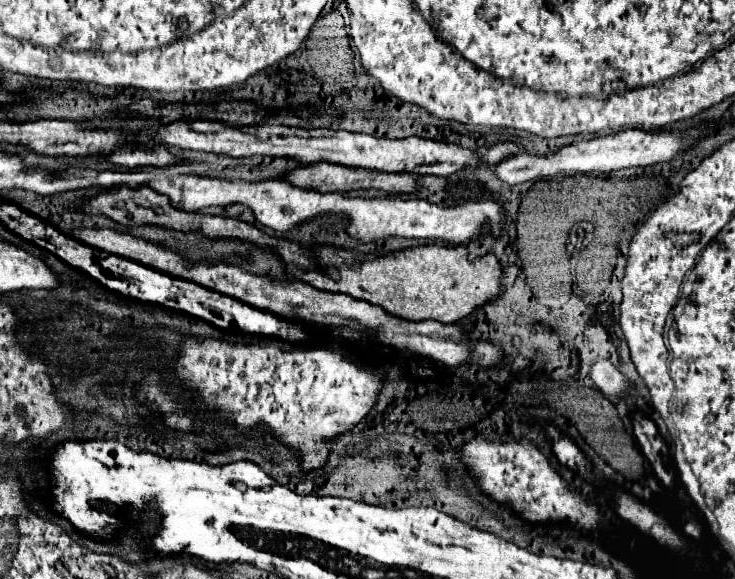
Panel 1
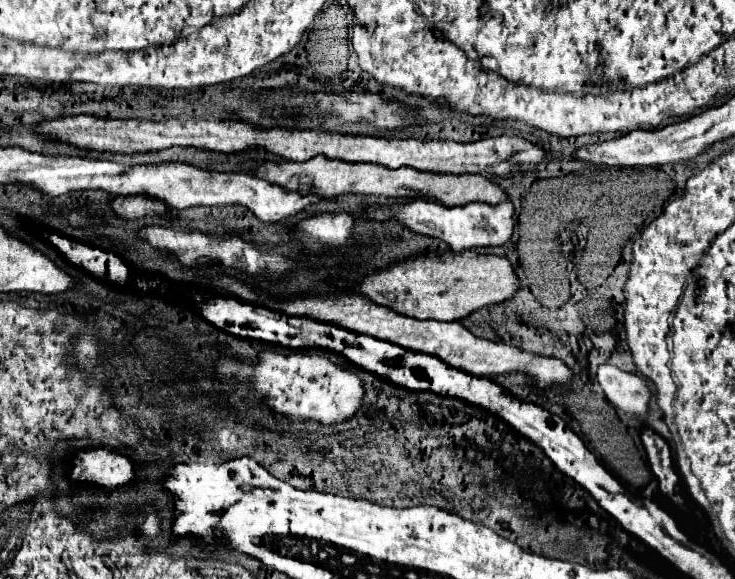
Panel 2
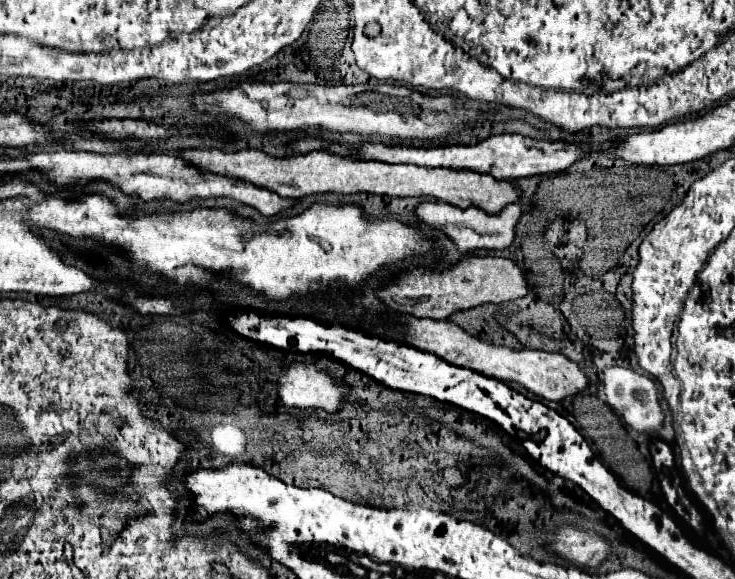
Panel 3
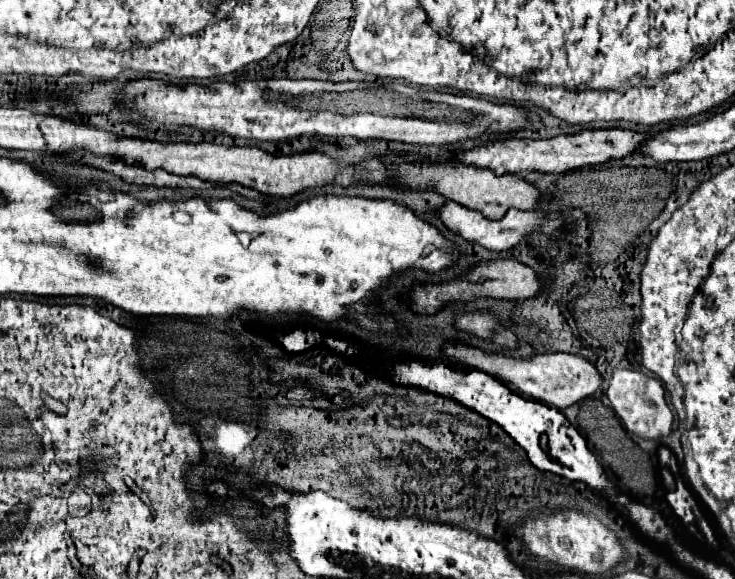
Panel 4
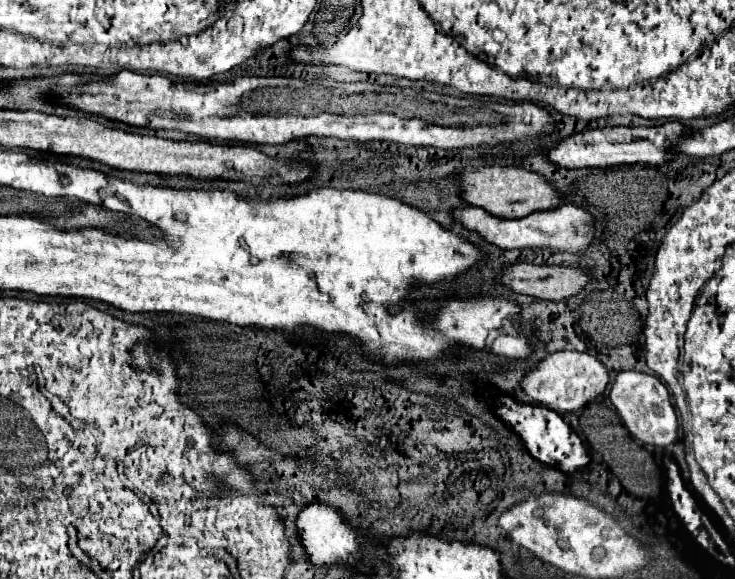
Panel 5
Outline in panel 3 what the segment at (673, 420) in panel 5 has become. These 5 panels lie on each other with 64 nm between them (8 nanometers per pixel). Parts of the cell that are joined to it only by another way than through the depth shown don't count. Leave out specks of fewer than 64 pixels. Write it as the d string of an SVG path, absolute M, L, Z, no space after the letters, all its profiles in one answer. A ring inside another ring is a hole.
M610 366L604 368L604 392L606 392L606 402L616 410L616 414L620 414L626 424L634 430L640 432L658 432L662 426L662 408L658 402L658 388L654 384L654 380L650 380L644 374L638 374L634 370L628 368L620 368L620 366Z

